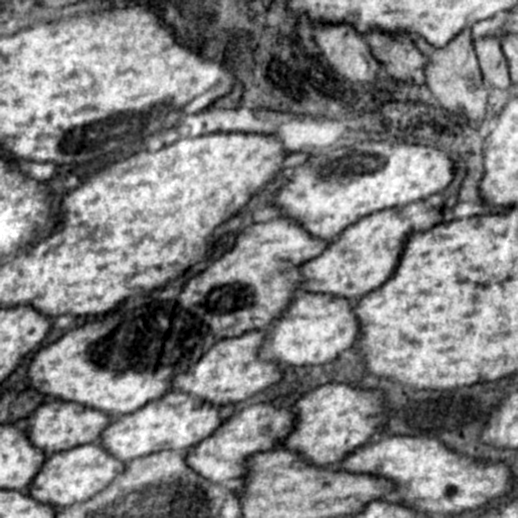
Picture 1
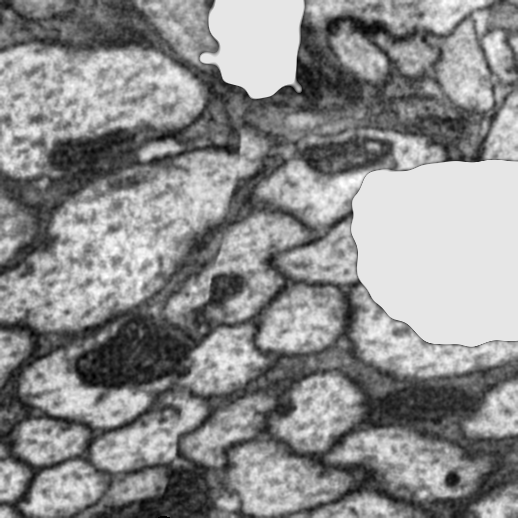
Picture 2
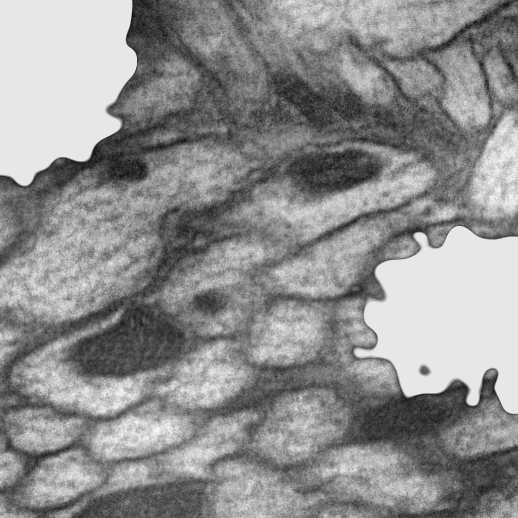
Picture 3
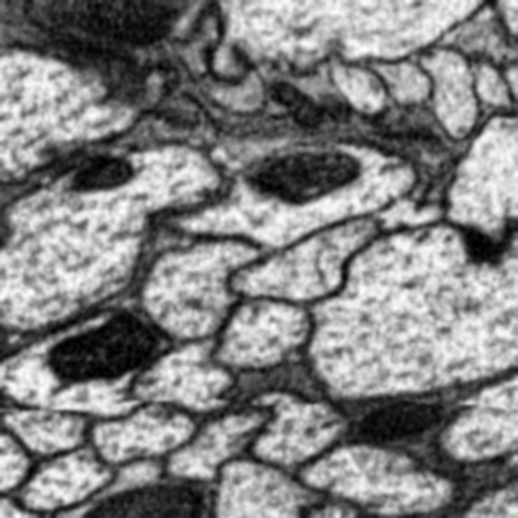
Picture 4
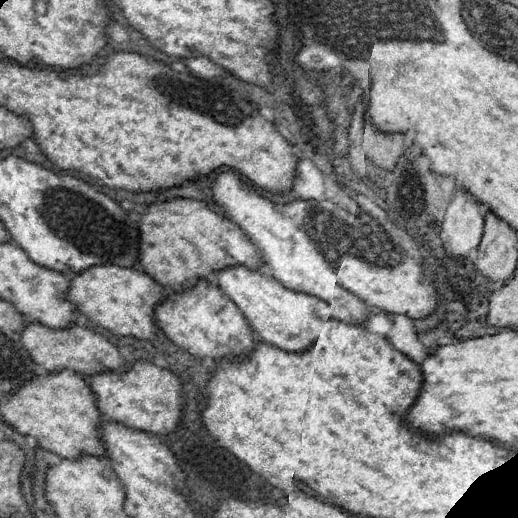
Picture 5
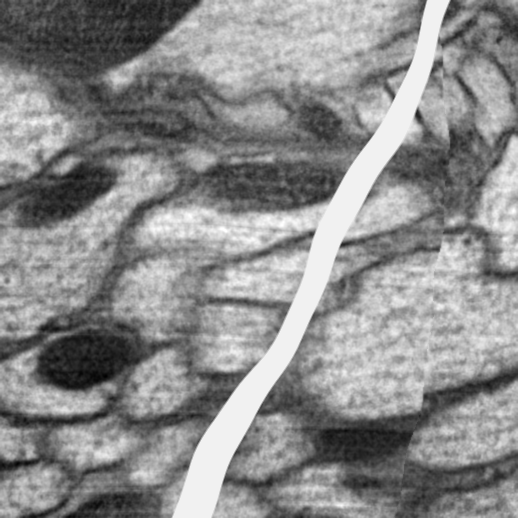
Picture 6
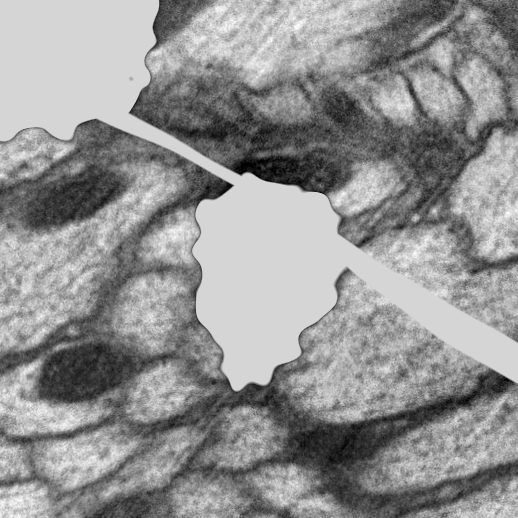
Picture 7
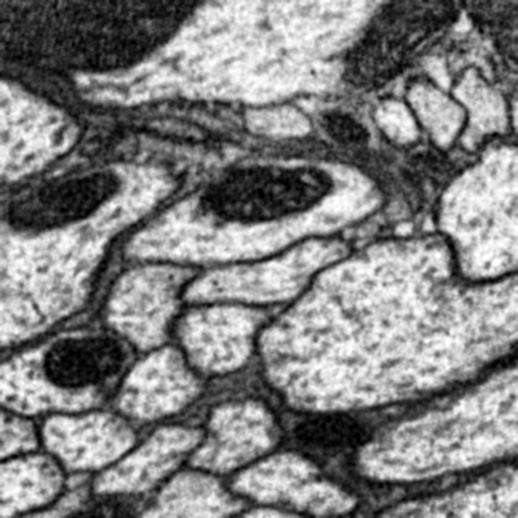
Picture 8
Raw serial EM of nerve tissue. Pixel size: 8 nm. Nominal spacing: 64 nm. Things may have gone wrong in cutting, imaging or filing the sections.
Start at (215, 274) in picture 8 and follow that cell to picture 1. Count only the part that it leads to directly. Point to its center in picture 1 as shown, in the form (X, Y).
(360, 261)

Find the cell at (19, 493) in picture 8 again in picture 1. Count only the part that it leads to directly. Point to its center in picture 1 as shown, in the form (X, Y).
(74, 476)

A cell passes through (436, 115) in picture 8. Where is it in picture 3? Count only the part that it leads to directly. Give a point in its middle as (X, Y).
(415, 78)

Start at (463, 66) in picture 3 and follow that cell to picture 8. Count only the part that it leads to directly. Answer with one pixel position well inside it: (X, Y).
(488, 111)

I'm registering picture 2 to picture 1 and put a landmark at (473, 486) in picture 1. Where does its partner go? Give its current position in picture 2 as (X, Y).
(476, 473)

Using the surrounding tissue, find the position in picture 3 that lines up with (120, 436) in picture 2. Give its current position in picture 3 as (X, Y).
(123, 423)

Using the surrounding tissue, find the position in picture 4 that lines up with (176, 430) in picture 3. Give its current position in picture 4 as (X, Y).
(189, 429)

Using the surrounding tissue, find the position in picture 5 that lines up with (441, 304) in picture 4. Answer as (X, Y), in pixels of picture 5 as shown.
(361, 421)

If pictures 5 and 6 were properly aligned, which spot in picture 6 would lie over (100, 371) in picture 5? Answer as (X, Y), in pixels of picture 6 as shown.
(240, 459)

